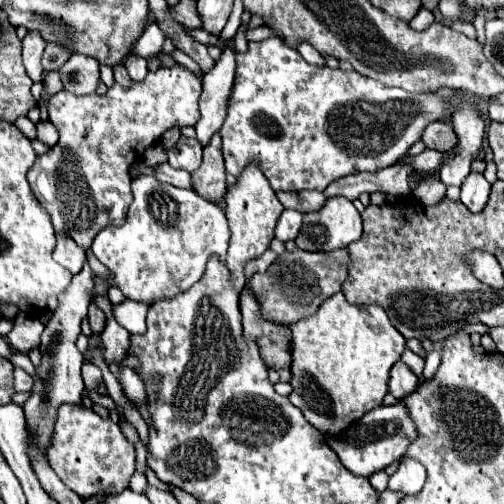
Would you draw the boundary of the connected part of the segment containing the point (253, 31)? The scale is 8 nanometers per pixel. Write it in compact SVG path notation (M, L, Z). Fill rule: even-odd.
M258 26L258 28L250 28L248 32L246 32L246 40L266 40L266 38L270 38L270 36L278 36L272 28L268 28L268 26Z

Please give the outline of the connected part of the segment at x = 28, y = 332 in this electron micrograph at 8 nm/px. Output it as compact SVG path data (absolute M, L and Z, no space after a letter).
M22 312L14 318L14 328L6 336L8 344L20 352L28 352L30 348L40 344L40 334L42 334L42 322L38 318L22 316Z

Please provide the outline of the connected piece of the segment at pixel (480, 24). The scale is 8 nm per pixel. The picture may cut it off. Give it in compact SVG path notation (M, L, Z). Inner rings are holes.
M482 8L482 10L478 10L478 12L476 13L476 16L473 20L473 25L476 29L476 33L477 33L477 40L478 42L480 42L480 44L484 45L485 43L485 22L487 20L487 10L484 10L484 8Z

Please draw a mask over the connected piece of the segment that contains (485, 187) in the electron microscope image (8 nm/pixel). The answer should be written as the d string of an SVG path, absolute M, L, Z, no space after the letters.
M468 174L468 178L462 184L460 192L460 202L470 210L470 212L482 212L490 196L490 184L482 174Z

